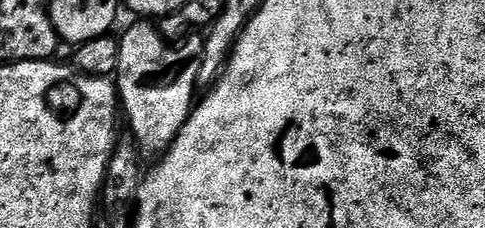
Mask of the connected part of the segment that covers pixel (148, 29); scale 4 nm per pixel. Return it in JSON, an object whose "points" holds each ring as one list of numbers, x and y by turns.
{"points":[[138,22,127,30,118,40,118,70,116,87,124,120,130,123,129,135,132,137,143,161,157,161,172,146,172,142,180,134,184,122,188,122,190,113,194,111,196,95,194,88,199,87,198,75,204,54,204,40,201,35,194,34,181,42,165,39,159,29,150,22]]}

